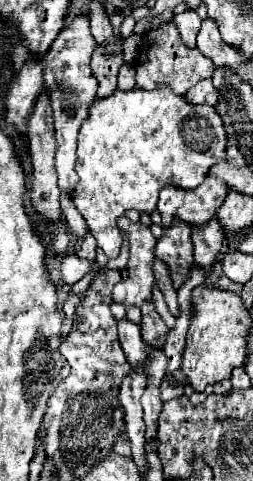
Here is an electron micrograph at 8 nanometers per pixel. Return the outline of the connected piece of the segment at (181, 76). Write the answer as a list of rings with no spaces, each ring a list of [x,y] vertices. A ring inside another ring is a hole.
[[[165,22],[159,28],[147,32],[147,48],[149,50],[141,50],[141,54],[137,58],[137,66],[135,66],[139,88],[151,90],[151,88],[155,88],[155,84],[167,84],[167,86],[171,86],[171,90],[175,94],[183,96],[197,82],[213,76],[215,66],[211,66],[211,60],[207,60],[207,56],[203,56],[201,50],[187,48],[181,42],[181,36],[171,22]]]

